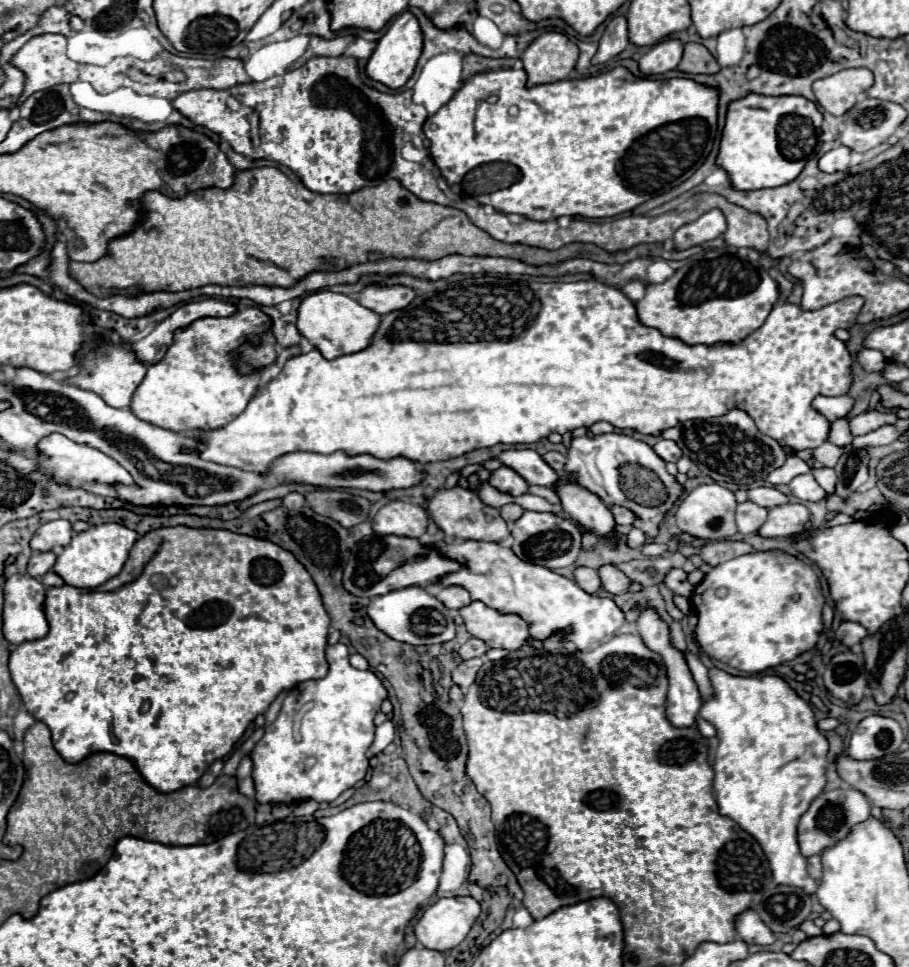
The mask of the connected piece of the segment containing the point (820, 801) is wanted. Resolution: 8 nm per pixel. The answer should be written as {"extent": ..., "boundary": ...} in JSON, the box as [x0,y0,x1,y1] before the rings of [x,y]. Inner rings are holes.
{"extent":[799,786,871,856],"boundary":[[[845,786],[845,788],[837,788],[831,792],[821,792],[809,806],[809,810],[801,816],[799,822],[799,848],[803,856],[813,856],[813,854],[821,854],[825,852],[829,846],[835,846],[837,842],[841,842],[841,838],[845,838],[849,834],[849,830],[853,830],[853,826],[865,822],[871,818],[871,802],[865,794],[861,794],[859,790]],[[841,812],[845,816],[845,824],[841,824]]]}

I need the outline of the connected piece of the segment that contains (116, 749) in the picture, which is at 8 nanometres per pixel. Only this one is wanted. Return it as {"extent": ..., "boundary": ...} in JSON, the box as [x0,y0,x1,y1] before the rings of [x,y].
{"extent":[9,526,329,794],"boundary":[[[187,526],[153,530],[135,542],[123,572],[109,580],[103,588],[81,590],[67,584],[59,588],[49,588],[45,596],[45,616],[49,622],[49,634],[45,638],[19,644],[9,656],[11,678],[27,712],[33,714],[35,720],[47,724],[47,728],[51,730],[53,746],[65,758],[65,762],[83,762],[89,754],[111,752],[129,758],[137,766],[141,776],[163,794],[195,784],[215,760],[227,756],[235,742],[245,734],[247,726],[259,714],[267,712],[269,704],[277,698],[279,692],[293,688],[295,684],[301,684],[305,680],[323,678],[327,674],[325,648],[329,616],[303,564],[299,564],[291,552],[269,540],[259,540],[229,530],[197,530]]]}

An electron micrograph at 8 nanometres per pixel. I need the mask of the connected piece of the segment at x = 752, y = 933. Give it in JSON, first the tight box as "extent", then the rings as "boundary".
{"extent":[735,910,775,946],"boundary":[[[753,910],[739,914],[735,920],[735,928],[737,928],[739,938],[747,944],[769,946],[775,942],[775,934],[761,922],[761,918],[757,918],[757,914]]]}

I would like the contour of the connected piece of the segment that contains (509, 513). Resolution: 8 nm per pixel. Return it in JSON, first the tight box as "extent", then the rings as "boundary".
{"extent":[501,504,525,522],"boundary":[[[507,504],[507,506],[503,506],[501,510],[501,518],[505,520],[505,522],[513,522],[513,520],[517,520],[517,518],[521,518],[521,514],[525,512],[521,506],[517,506],[517,504]]]}

